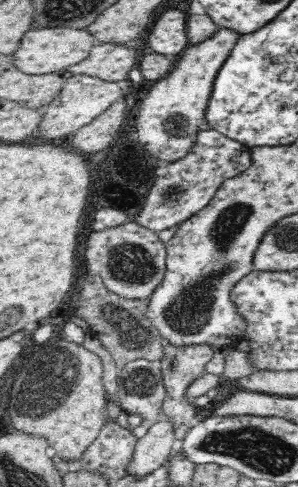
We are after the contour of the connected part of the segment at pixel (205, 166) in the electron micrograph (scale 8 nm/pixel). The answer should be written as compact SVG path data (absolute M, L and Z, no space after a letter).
M211 128L198 133L196 145L182 160L172 166L156 169L156 180L146 197L144 208L135 218L136 223L160 232L176 223L182 223L204 209L226 181L248 172L253 167L252 146Z

